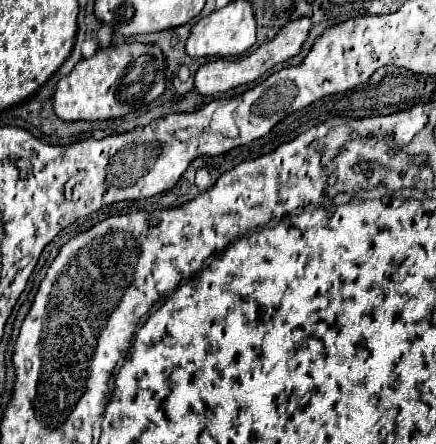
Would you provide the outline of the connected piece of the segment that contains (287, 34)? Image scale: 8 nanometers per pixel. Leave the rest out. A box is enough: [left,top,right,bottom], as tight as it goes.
[196,17,312,95]

